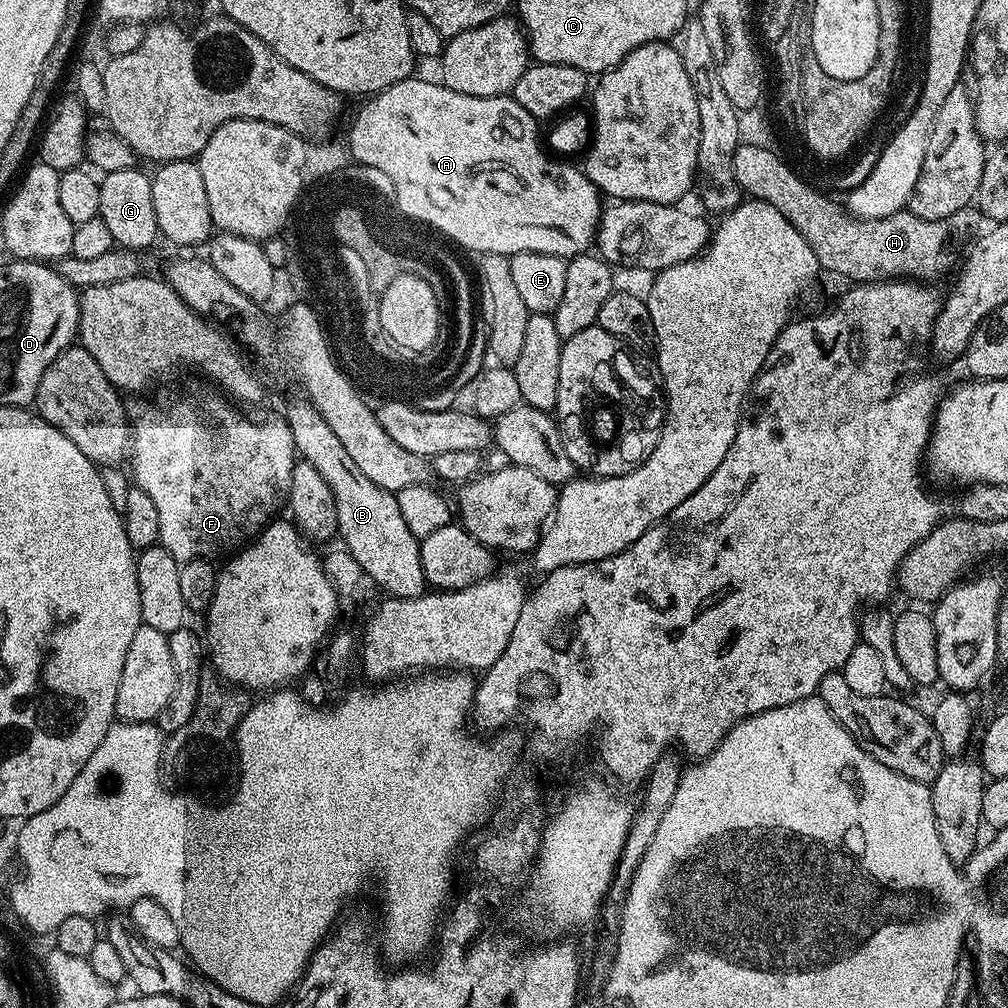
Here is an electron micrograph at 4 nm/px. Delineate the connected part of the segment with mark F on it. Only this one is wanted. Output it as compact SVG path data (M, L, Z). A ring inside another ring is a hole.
M211 387L208 388L202 389L201 392L192 392L189 396L182 397L181 400L172 400L165 408L159 408L158 405L144 400L148 398L140 398L137 399L140 401L133 408L131 405L127 409L132 429L132 442L130 445L130 464L132 460L132 470L130 468L131 483L135 487L146 490L146 494L150 494L150 498L154 501L154 507L158 509L158 526L160 527L158 543L175 560L181 562L217 558L216 556L222 555L223 552L228 552L227 554L235 553L245 547L253 538L259 536L268 527L273 517L277 515L275 512L279 510L280 503L283 500L285 503L289 499L290 482L294 474L294 466L298 463L298 453L294 446L294 434L290 434L290 426L287 420L283 418L277 418L277 420L251 420L250 417L243 416L239 412L241 409L227 395L221 394Z

